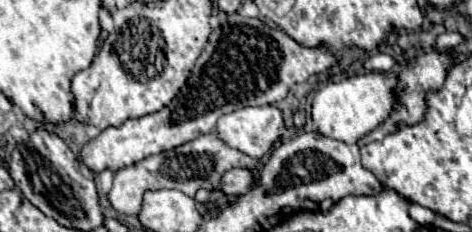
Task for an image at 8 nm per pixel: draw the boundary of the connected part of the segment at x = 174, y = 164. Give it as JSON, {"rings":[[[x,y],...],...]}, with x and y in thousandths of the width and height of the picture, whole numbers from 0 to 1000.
{"rings":[[[432,578],[403,612],[381,621],[377,638],[352,647],[335,672],[314,672],[280,716],[267,716],[242,750],[237,810],[229,828],[229,862],[237,897],[254,922],[288,931],[292,897],[301,879],[301,836],[309,819],[339,819],[339,810],[373,810],[390,828],[394,845],[411,853],[419,810],[436,810],[453,828],[453,793],[462,793],[462,759],[470,741],[483,741],[492,724],[547,724],[547,690],[521,672],[517,655],[504,655],[500,638],[487,638],[483,621],[470,621],[462,586]]]}

